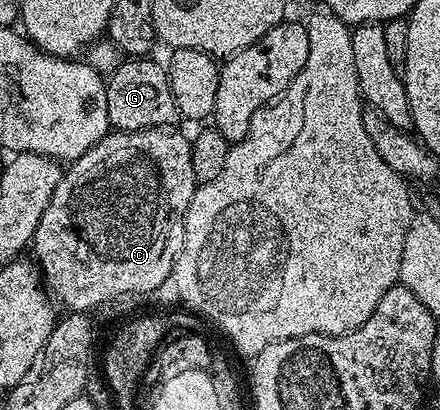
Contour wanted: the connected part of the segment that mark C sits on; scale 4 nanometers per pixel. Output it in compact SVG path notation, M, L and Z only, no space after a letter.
M158 126L156 128L141 129L138 132L124 132L113 130L106 134L104 139L95 143L79 161L73 162L63 172L56 191L52 191L52 199L48 207L44 207L44 215L40 215L40 227L36 227L32 242L33 260L36 262L45 285L51 294L56 298L57 304L63 305L70 313L89 314L89 309L102 305L105 301L114 301L125 293L154 293L162 284L171 280L174 264L184 247L184 235L186 234L186 216L188 215L188 203L192 199L196 182L192 171L192 155L190 154L189 136L176 133L171 126Z

